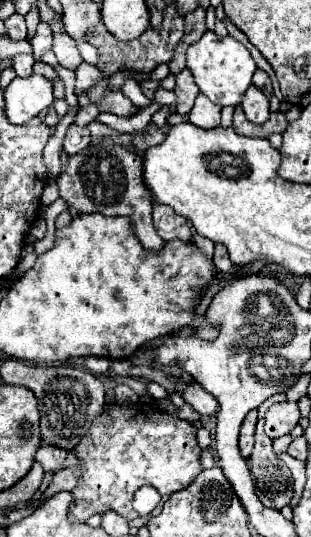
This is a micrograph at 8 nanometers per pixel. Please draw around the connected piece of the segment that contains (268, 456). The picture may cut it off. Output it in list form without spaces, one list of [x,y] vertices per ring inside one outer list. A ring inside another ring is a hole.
[[[264,420],[256,424],[256,444],[252,450],[252,474],[256,488],[272,500],[274,508],[290,504],[292,500],[292,476],[290,470],[278,460],[272,450],[272,440],[264,434]]]

